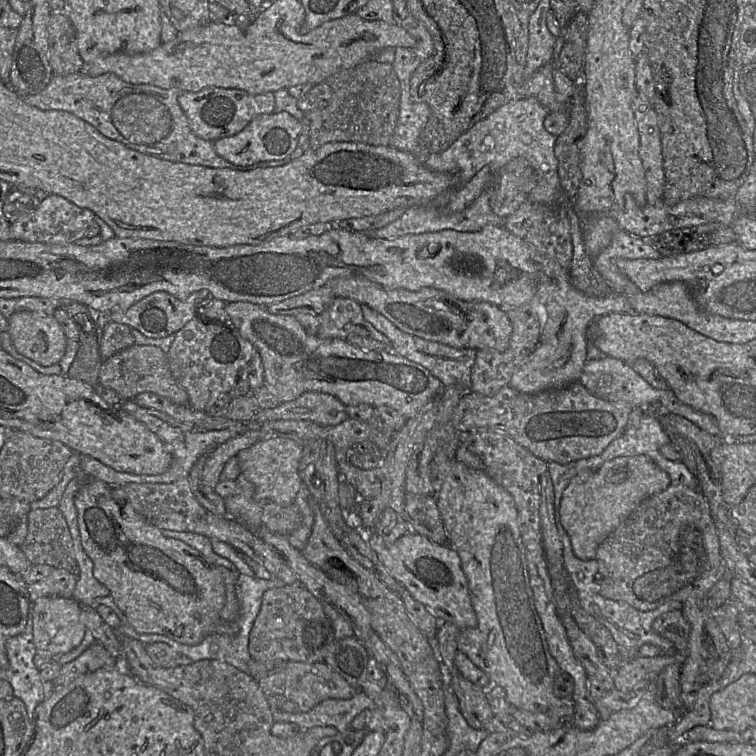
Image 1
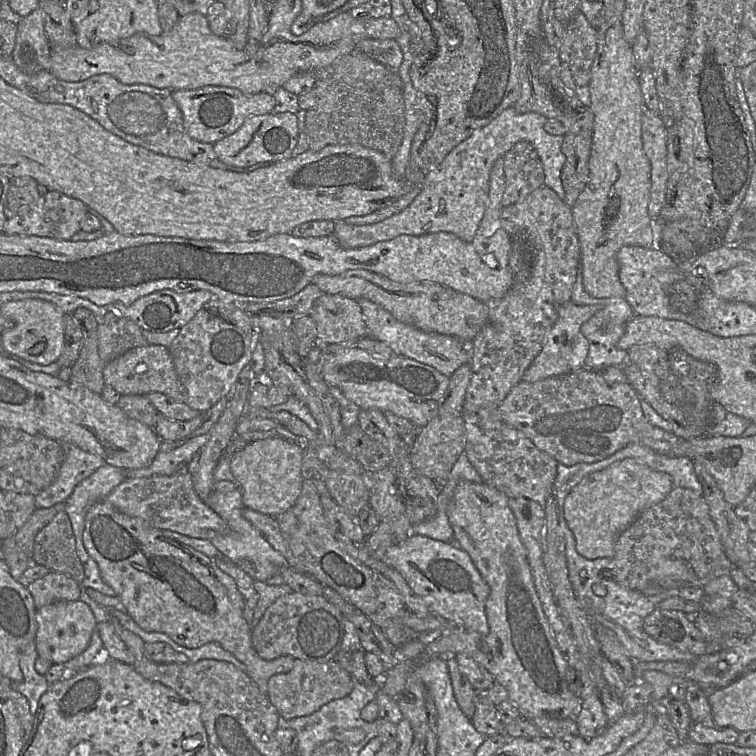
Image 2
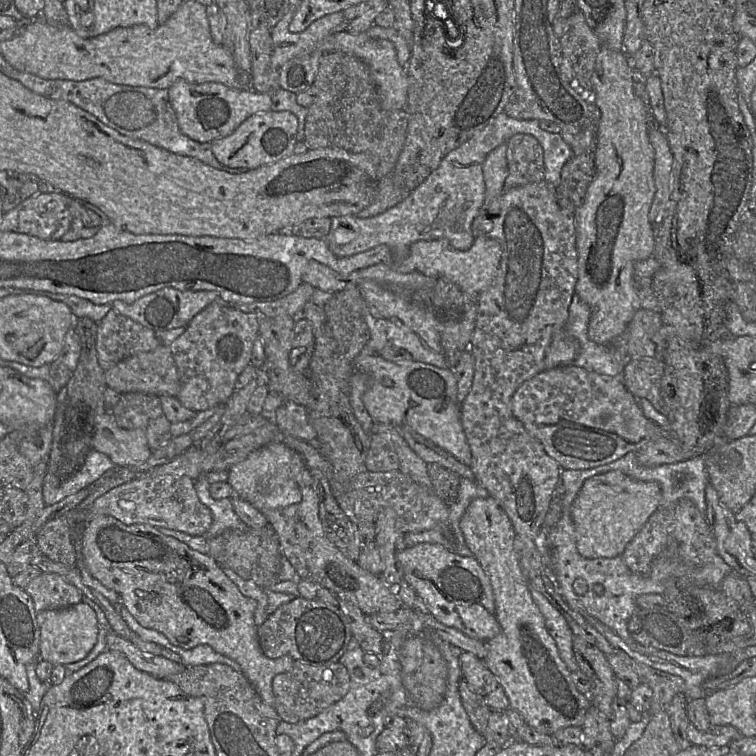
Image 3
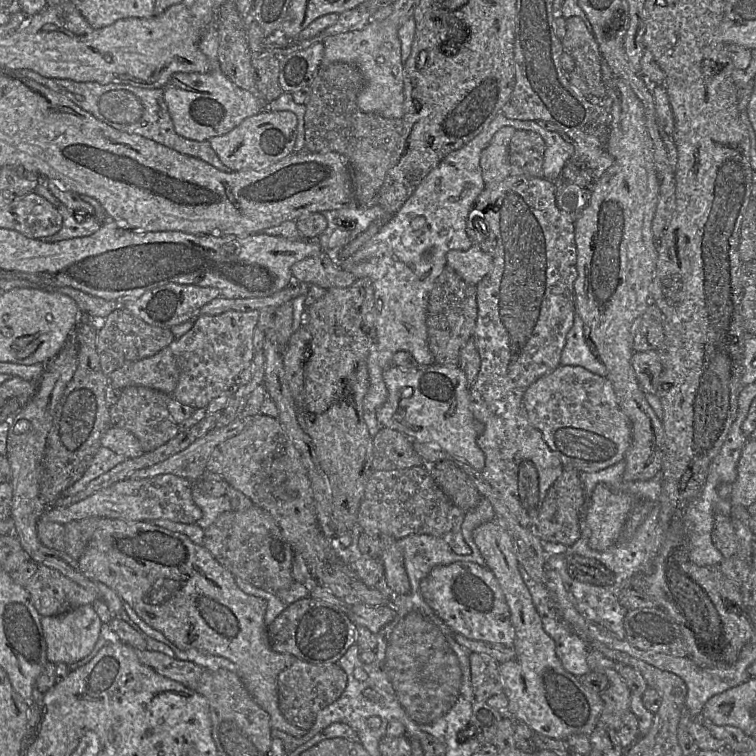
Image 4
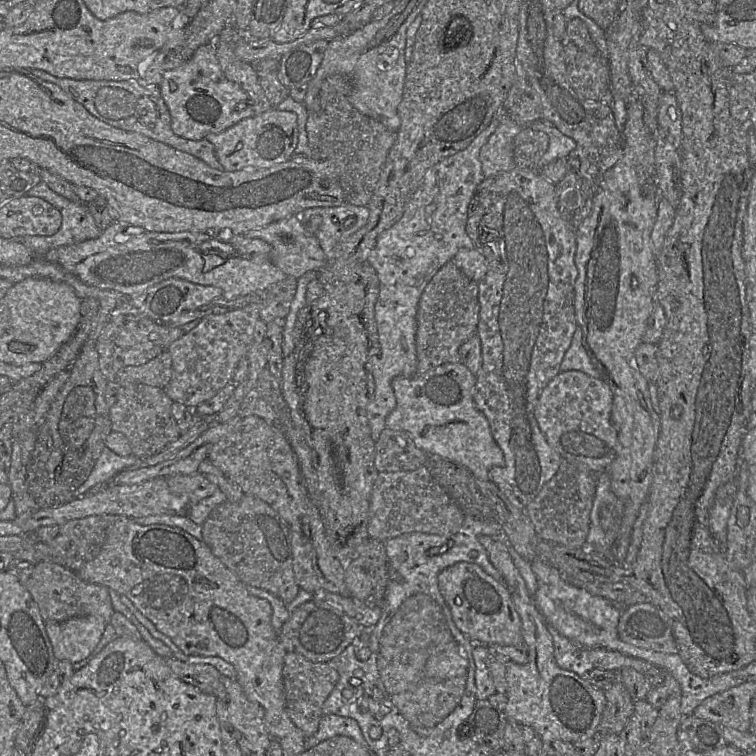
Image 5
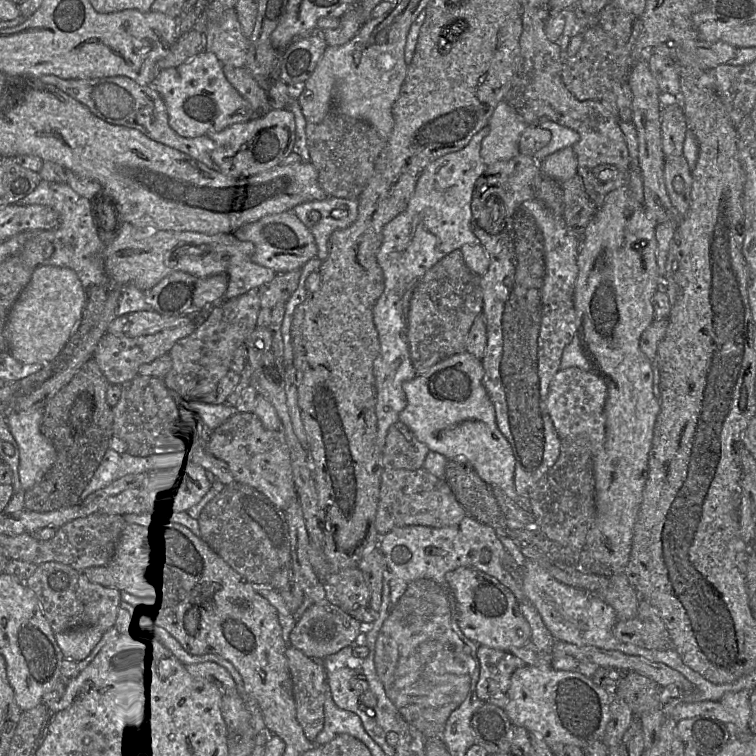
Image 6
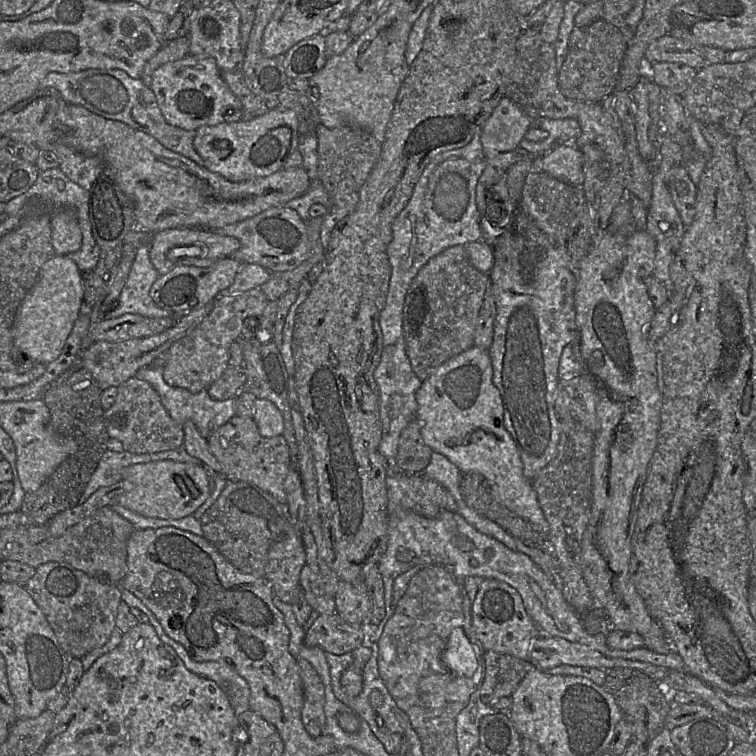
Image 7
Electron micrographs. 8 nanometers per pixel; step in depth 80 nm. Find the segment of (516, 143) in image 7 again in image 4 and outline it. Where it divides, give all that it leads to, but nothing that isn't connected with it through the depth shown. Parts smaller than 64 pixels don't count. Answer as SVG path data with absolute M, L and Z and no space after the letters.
M511 126L498 130L480 156L480 166L485 186L496 184L510 175L509 144L518 131Z

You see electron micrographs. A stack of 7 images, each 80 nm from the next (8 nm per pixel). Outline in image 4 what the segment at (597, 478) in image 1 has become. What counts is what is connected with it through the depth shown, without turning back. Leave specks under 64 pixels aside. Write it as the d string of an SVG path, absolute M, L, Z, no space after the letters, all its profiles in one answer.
M603 483L596 485L591 502L584 512L584 521L590 529L588 545L591 549L604 551L618 540L634 503L635 499L628 493L615 491Z

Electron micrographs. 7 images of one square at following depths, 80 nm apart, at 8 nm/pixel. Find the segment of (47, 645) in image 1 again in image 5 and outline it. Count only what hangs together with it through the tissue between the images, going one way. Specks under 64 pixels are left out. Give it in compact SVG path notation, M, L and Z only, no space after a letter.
M98 616L76 617L64 622L45 621L46 633L51 642L54 656L58 661L67 660L72 664L91 655L100 642L106 625L104 619Z

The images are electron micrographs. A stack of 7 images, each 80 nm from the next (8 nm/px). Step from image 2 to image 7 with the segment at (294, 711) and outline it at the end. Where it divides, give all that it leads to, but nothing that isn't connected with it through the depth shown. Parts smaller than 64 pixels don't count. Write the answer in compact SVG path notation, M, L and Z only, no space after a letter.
M297 658L302 680L304 703L301 712L303 725L312 737L319 737L325 725L325 688L314 667L305 659Z

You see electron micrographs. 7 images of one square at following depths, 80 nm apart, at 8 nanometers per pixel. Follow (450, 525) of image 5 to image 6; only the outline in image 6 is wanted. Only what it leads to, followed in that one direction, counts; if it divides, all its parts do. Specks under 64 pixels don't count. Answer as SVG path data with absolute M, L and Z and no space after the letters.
M424 468L418 470L384 470L375 528L382 537L393 529L409 526L445 528L459 524L466 512L448 484Z

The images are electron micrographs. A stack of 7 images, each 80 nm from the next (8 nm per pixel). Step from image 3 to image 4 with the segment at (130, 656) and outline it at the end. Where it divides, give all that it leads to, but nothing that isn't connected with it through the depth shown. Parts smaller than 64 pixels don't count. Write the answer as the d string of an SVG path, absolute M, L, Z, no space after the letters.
M136 649L135 651L142 664L152 668L158 674L196 691L199 679L205 668L190 661L171 658L161 652L147 649Z

